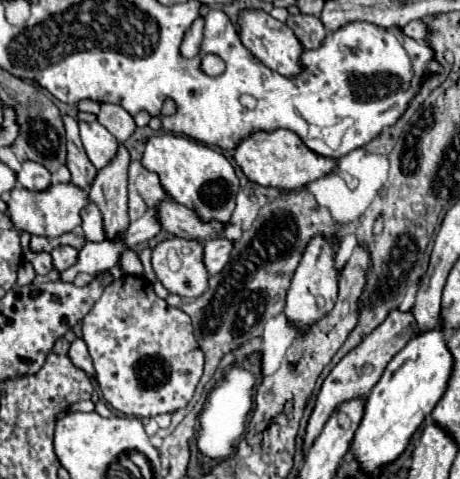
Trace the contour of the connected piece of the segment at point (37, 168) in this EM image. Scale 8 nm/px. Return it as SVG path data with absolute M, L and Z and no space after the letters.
M25 161L21 171L17 173L17 181L25 189L45 191L51 185L51 173L43 165L39 165L35 161Z

